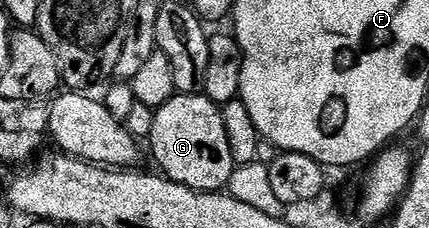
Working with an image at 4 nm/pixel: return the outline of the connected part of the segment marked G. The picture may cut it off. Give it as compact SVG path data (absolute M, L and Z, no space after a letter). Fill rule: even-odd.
M176 94L169 102L154 109L149 143L159 163L158 171L168 180L192 188L194 192L223 192L237 167L229 150L229 138L225 134L220 105L213 103L206 94Z

